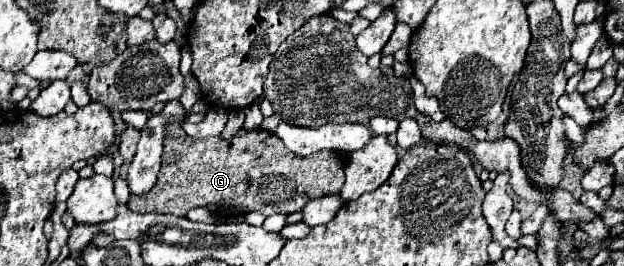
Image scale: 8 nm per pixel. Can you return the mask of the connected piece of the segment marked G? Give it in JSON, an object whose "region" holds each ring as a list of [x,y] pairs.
{"region":[[[180,123],[170,125],[164,139],[164,157],[158,173],[156,185],[144,195],[130,195],[128,209],[140,213],[170,213],[176,217],[184,217],[194,207],[206,207],[214,217],[232,217],[248,211],[258,211],[262,215],[274,213],[294,213],[302,211],[304,205],[322,195],[336,195],[344,183],[344,167],[342,157],[332,151],[312,153],[308,157],[296,157],[290,153],[284,143],[270,131],[254,129],[254,131],[238,131],[230,141],[220,137],[208,137],[200,141],[192,141]]]}

